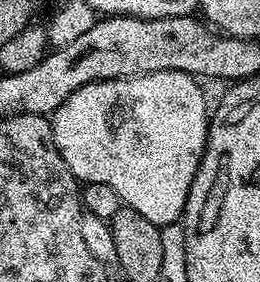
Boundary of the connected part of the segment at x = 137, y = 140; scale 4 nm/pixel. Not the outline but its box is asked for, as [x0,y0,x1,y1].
[50,71,208,227]

